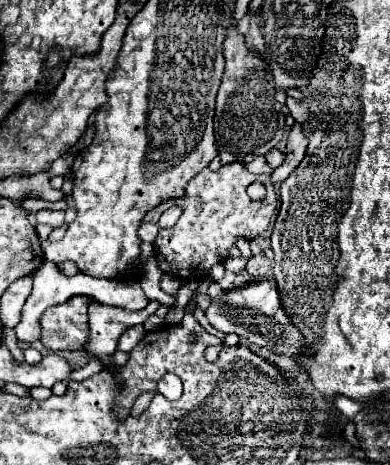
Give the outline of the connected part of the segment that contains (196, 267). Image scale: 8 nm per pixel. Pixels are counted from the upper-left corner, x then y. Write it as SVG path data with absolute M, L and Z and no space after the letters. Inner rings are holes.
M240 162L222 166L218 172L212 172L208 168L202 170L188 184L186 194L182 198L168 200L168 202L162 202L160 206L152 208L144 216L144 222L156 224L160 220L162 212L174 204L178 204L182 208L182 216L172 228L158 232L154 250L156 250L160 268L166 274L182 278L182 280L206 278L208 270L216 262L222 262L228 258L228 250L234 246L238 236L242 236L246 240L260 236L268 228L272 216L278 210L278 200L276 200L276 192L274 192L274 184L270 182L270 176L268 174L260 174L260 176L250 174L244 168L244 164L240 164ZM256 180L266 184L266 198L262 198L262 200L250 200L246 194L246 188Z

